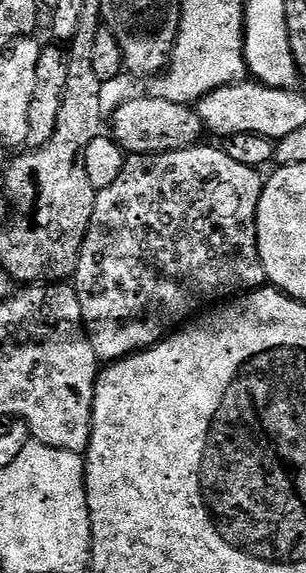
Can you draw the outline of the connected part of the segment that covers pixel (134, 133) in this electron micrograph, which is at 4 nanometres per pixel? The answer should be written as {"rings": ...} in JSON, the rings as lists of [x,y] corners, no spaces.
{"rings":[[[136,96],[124,101],[121,108],[115,114],[115,131],[113,136],[117,142],[131,156],[142,156],[145,154],[161,154],[164,150],[184,150],[187,146],[194,146],[200,141],[199,138],[205,133],[203,118],[199,115],[194,105],[186,102],[174,102],[150,96]]]}

